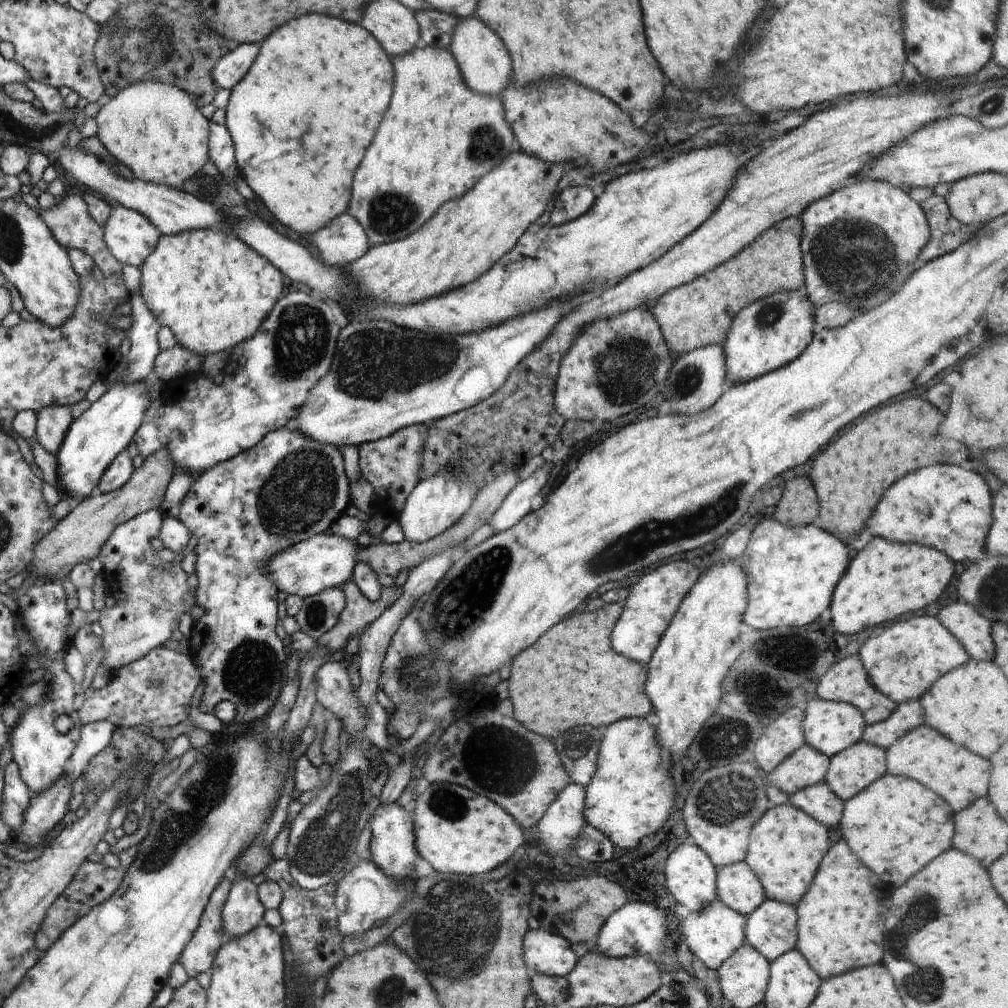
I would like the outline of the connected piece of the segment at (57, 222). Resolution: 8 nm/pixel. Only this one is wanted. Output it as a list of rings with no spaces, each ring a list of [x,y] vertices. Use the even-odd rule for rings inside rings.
[[[68,195],[63,201],[57,201],[52,208],[48,208],[48,210],[39,208],[37,211],[40,214],[40,218],[44,218],[44,222],[48,224],[48,228],[55,232],[56,240],[66,250],[82,250],[84,254],[94,260],[95,265],[100,268],[104,276],[121,276],[123,264],[110,254],[110,250],[108,250],[108,246],[104,242],[103,227],[98,226],[92,220],[82,196]]]

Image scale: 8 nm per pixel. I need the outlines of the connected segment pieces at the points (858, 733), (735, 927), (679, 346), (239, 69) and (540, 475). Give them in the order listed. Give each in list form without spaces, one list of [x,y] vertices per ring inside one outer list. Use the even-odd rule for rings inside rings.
[[[812,699],[802,705],[804,720],[802,728],[805,736],[805,744],[822,752],[824,756],[834,756],[846,748],[850,748],[858,741],[862,741],[862,735],[866,722],[860,711],[852,704],[845,702],[832,702],[829,700]]]
[[[714,900],[704,910],[692,912],[687,918],[680,921],[683,945],[689,948],[694,958],[700,960],[704,966],[715,971],[722,966],[724,960],[728,960],[740,946],[746,942],[745,924],[747,917],[738,914],[732,908],[728,908],[721,900]]]
[[[801,217],[776,222],[732,260],[659,296],[651,304],[652,312],[672,354],[677,357],[710,345],[723,347],[730,325],[742,308],[776,292],[803,289],[802,234]]]
[[[239,43],[239,45],[216,61],[212,70],[214,84],[232,90],[248,72],[250,66],[260,54],[260,44]]]
[[[551,463],[538,468],[532,476],[517,482],[516,486],[505,496],[498,510],[494,512],[489,521],[495,533],[501,533],[518,524],[528,512],[531,511],[530,500],[543,490],[546,484]]]

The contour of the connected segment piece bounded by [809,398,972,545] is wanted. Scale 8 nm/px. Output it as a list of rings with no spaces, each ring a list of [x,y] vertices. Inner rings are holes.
[[[904,398],[870,412],[838,440],[830,442],[816,456],[809,476],[818,492],[819,527],[848,545],[848,540],[860,534],[860,528],[872,514],[884,490],[906,472],[928,464],[951,464],[972,471],[972,457],[967,446],[938,434],[942,418],[944,416],[930,402]],[[902,432],[910,432],[912,438],[902,438]]]

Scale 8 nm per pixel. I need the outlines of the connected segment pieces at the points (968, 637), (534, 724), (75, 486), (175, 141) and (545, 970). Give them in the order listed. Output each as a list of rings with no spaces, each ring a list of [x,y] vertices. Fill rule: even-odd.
[[[963,600],[952,602],[938,612],[937,619],[962,644],[969,658],[993,661],[995,644],[991,635],[993,621]]]
[[[604,603],[604,606],[596,612],[574,612],[568,618],[568,634],[566,634],[566,620],[552,626],[548,632],[544,632],[532,648],[528,646],[522,650],[516,660],[512,662],[510,670],[510,696],[514,707],[514,718],[524,724],[524,728],[554,738],[558,732],[564,732],[572,726],[608,726],[622,718],[645,718],[646,714],[653,711],[650,698],[644,692],[644,682],[648,680],[648,669],[642,664],[628,660],[620,654],[616,654],[610,646],[610,632],[622,614],[624,607],[621,603]]]
[[[146,381],[134,384],[115,383],[110,390],[106,389],[106,392],[80,417],[74,419],[58,452],[55,453],[58,462],[57,490],[62,499],[67,499],[75,505],[90,498],[90,495],[97,491],[104,471],[118,458],[119,452],[126,450],[138,434],[150,404]]]
[[[160,81],[130,84],[118,94],[111,95],[110,102],[100,108],[95,120],[98,124],[98,140],[104,148],[123,166],[130,168],[136,179],[144,182],[153,182],[182,191],[182,184],[190,180],[209,161],[210,120],[202,115],[192,97],[177,86]]]
[[[544,928],[529,929],[523,937],[523,954],[530,972],[565,977],[578,962],[570,942]]]

